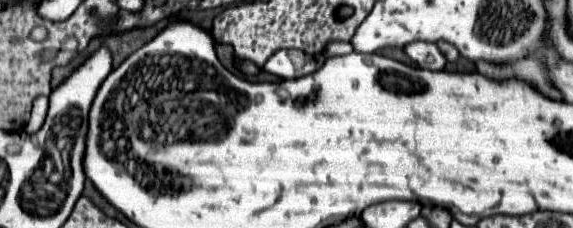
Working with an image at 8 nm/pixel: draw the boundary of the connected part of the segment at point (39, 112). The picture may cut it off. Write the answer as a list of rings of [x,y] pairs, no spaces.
[[[39,96],[35,102],[33,102],[33,110],[31,110],[31,120],[27,122],[25,130],[27,132],[37,132],[43,122],[45,122],[45,116],[47,116],[47,98],[45,96]]]

